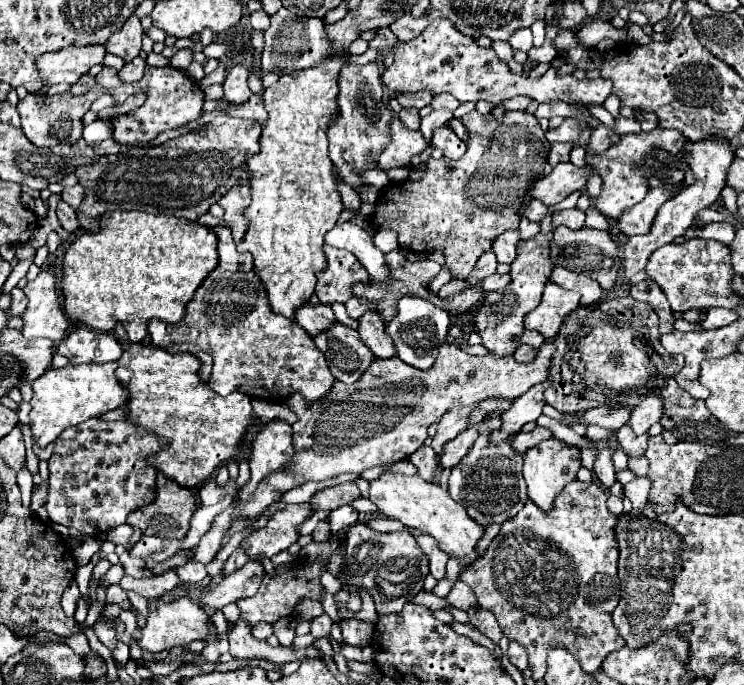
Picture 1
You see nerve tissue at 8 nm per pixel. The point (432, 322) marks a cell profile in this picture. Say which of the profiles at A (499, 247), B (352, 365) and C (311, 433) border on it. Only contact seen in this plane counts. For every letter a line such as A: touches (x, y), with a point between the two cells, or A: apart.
A: apart
B: apart
C: touches (417, 367)

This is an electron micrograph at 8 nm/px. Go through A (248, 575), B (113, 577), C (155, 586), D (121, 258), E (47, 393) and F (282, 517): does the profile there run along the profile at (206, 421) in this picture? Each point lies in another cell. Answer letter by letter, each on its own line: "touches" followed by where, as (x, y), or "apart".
A: apart
B: apart
C: apart
D: touches (127, 332)
E: touches (121, 384)
F: apart

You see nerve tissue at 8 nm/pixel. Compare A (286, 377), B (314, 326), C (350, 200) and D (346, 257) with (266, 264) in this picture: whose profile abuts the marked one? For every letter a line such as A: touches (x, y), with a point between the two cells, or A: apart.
A: touches (262, 285)
B: touches (298, 309)
C: touches (338, 191)
D: touches (324, 270)

